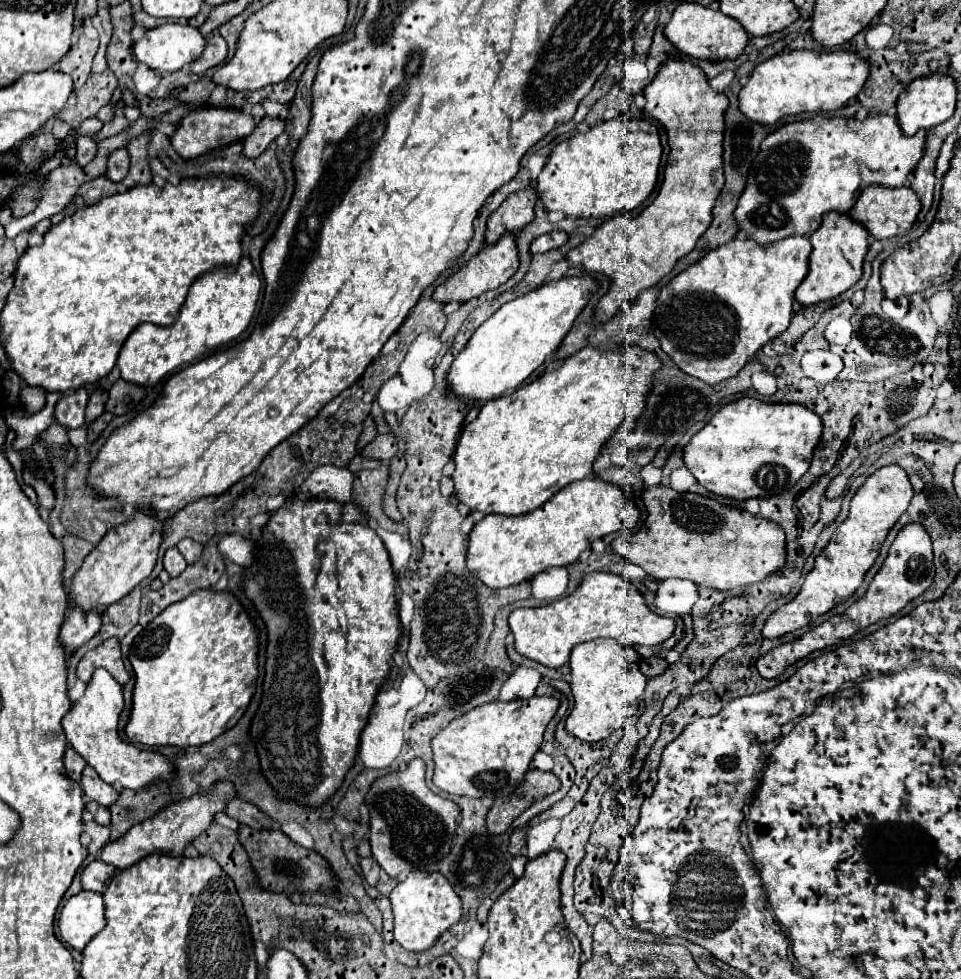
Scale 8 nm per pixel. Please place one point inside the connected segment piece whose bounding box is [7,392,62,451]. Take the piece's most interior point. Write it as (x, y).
(28, 429)

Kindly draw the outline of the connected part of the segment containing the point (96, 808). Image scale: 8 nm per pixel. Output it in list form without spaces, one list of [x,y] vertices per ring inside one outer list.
[[[87,801],[85,807],[91,811],[91,815],[93,815],[93,819],[95,819],[97,823],[109,825],[109,809],[107,809],[107,807],[103,807],[103,805],[95,803],[95,801]]]

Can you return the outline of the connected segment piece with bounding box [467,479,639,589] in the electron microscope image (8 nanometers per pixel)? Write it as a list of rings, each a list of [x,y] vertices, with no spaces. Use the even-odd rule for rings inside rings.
[[[579,479],[563,487],[547,503],[531,513],[505,519],[505,515],[485,515],[469,533],[467,569],[491,589],[511,587],[529,581],[549,567],[565,567],[589,549],[591,541],[621,529],[633,529],[639,509],[619,487],[601,479]]]

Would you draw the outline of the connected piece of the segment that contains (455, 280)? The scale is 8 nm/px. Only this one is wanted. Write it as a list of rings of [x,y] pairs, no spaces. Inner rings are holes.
[[[505,235],[501,237],[495,245],[487,245],[483,247],[465,267],[461,267],[453,277],[449,277],[441,287],[435,289],[433,299],[439,303],[451,303],[451,301],[469,301],[473,297],[479,297],[485,291],[497,289],[499,285],[503,285],[519,267],[519,255],[517,255],[517,245],[515,245],[515,237],[513,235]]]

